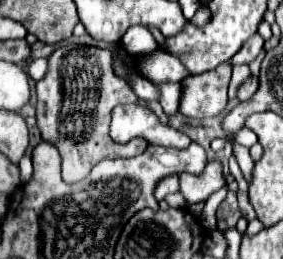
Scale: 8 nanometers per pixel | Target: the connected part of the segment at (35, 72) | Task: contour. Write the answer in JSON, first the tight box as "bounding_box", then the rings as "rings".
{"bounding_box":[29,59,49,81],"rings":[[[37,59],[35,63],[29,65],[29,75],[31,75],[35,81],[39,81],[39,79],[43,79],[43,77],[47,75],[47,67],[49,67],[47,59]]]}

